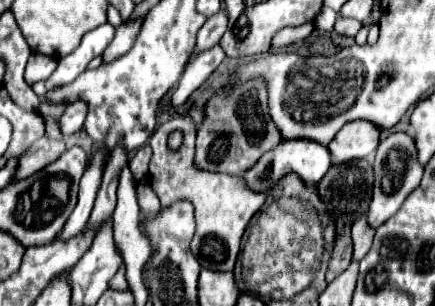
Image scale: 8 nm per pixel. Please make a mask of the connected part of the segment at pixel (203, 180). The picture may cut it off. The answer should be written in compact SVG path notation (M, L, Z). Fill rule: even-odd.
M174 116L172 120L164 122L162 126L154 130L154 134L150 136L150 148L152 148L150 186L158 194L162 206L172 206L178 200L192 202L194 220L196 220L196 232L192 238L192 254L196 256L202 268L216 270L216 272L230 272L234 270L234 262L240 252L242 234L250 218L264 204L266 194L256 194L254 190L248 190L240 182L240 176L196 170L196 166L192 166L194 140L196 140L196 134L192 134L192 122L184 122L184 118L180 116ZM174 130L180 130L184 134L182 146L178 150L168 148L168 134Z

